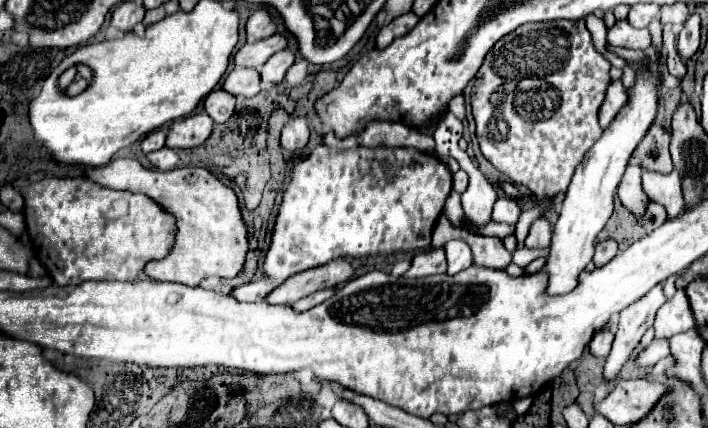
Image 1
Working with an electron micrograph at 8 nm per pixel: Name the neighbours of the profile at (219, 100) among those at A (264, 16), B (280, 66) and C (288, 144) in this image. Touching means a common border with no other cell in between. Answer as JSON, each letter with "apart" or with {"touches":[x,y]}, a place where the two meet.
{"A":"apart","B":"apart","C":"apart"}

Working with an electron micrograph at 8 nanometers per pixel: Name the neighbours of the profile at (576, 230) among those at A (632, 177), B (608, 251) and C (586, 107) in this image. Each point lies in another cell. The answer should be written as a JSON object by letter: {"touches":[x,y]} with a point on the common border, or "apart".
{"A":{"touches":[622,177]},"B":{"touches":[594,251]},"C":{"touches":[580,160]}}

